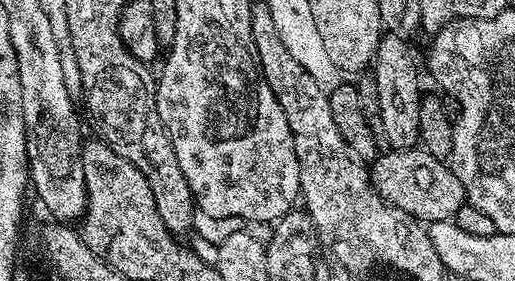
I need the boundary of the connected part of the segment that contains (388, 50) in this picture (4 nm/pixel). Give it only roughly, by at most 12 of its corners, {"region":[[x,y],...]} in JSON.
{"region":[[386,33],[371,63],[395,150],[421,137],[423,89],[406,39]]}

